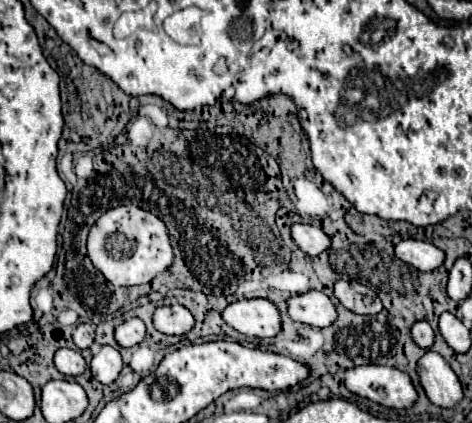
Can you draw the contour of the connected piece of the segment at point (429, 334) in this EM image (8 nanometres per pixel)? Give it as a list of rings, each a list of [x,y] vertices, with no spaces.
[[[416,321],[410,327],[410,335],[412,335],[414,343],[418,347],[422,347],[422,349],[430,349],[432,343],[434,343],[434,331],[432,331],[432,327],[426,321]]]

